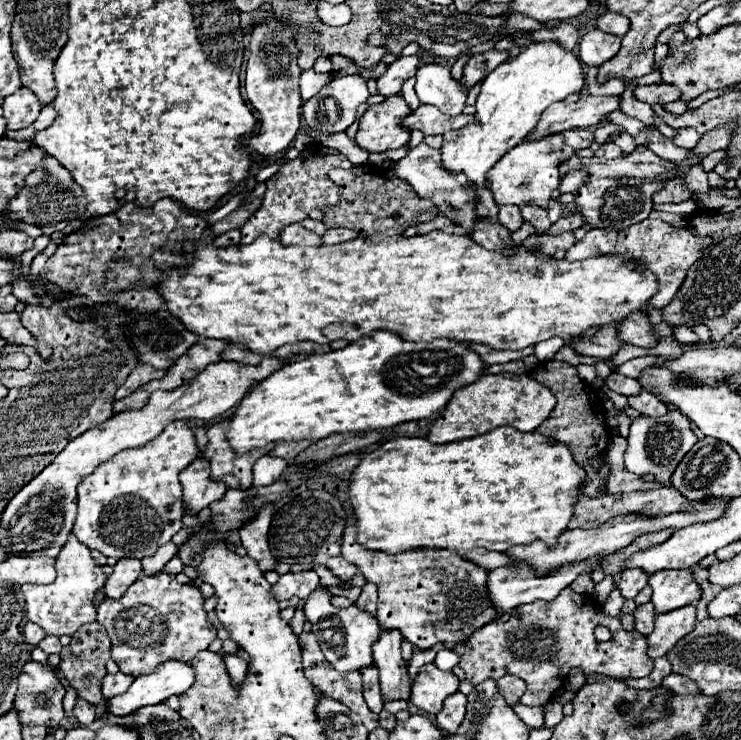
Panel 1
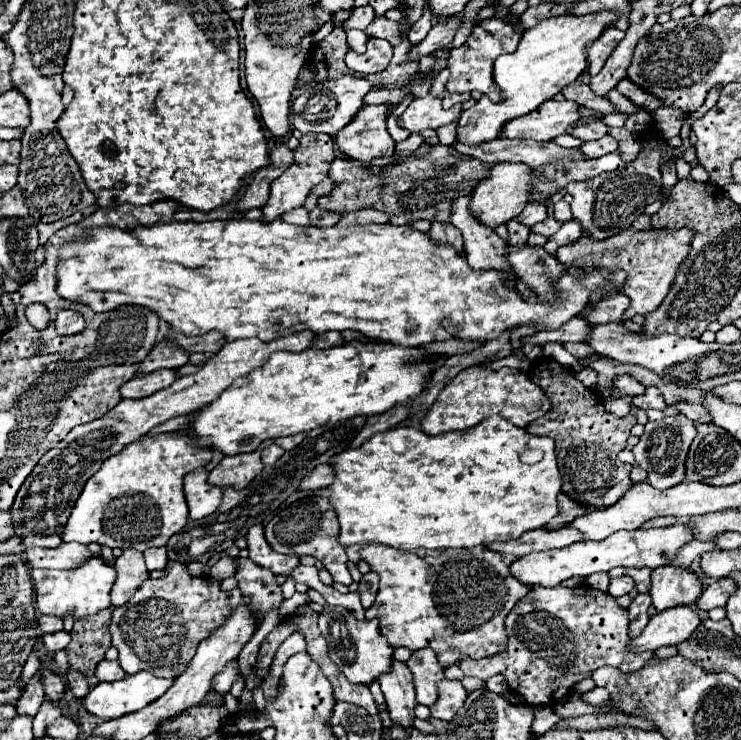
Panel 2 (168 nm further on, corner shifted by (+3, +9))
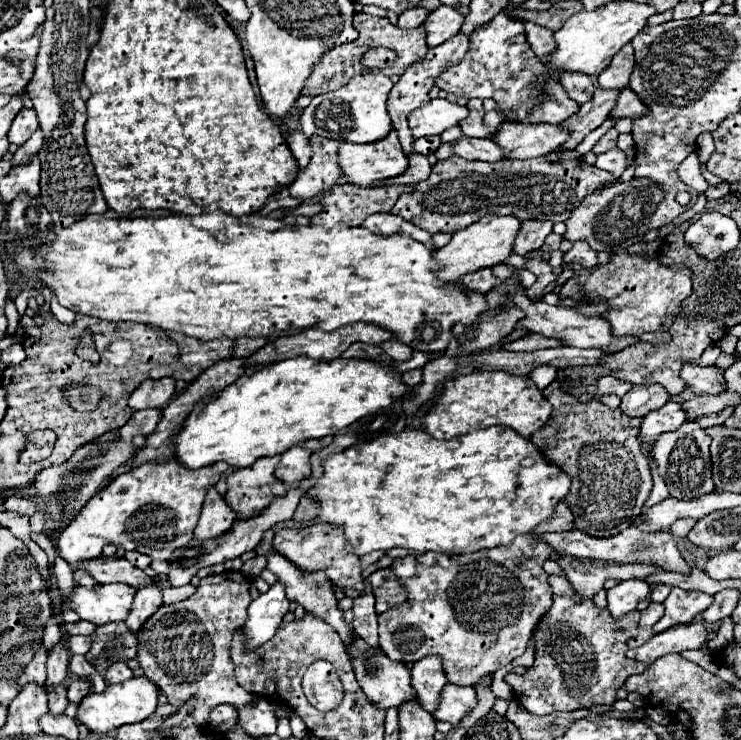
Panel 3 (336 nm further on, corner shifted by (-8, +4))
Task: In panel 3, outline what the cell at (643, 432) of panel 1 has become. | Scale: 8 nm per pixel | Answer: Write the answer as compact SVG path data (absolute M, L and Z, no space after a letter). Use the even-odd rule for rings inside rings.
M686 421L676 431L666 431L666 435L660 435L660 439L656 439L652 449L652 461L656 463L656 469L664 479L672 497L688 501L714 491L708 447L710 447L710 437L704 433L700 425L692 421Z

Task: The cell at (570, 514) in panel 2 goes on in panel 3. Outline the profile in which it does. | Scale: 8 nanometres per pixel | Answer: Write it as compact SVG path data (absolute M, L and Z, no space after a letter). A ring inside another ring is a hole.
M560 501L556 505L554 517L548 519L546 523L540 523L534 529L534 533L548 533L548 531L552 533L552 531L570 531L570 529L574 529L574 515L572 515L568 503L566 501Z

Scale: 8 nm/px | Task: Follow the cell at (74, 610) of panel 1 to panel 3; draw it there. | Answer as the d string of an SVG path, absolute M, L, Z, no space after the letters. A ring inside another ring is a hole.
M124 583L96 585L92 589L76 585L68 597L62 597L60 611L72 609L80 615L80 619L92 621L96 625L104 625L110 621L124 621L128 617L134 593L136 589Z

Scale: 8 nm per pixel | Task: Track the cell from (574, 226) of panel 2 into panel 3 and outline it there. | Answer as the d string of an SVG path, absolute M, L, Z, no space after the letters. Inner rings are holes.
M576 241L570 251L564 253L564 263L578 263L582 267L594 267L598 263L596 251L586 241Z

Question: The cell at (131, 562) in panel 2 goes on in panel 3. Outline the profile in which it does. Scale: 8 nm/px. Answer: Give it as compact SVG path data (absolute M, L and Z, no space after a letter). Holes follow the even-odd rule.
M152 581L152 585L140 587L136 591L136 599L132 601L132 611L128 613L126 619L128 629L136 633L142 627L142 623L148 619L148 615L152 615L160 605L162 605L160 581Z

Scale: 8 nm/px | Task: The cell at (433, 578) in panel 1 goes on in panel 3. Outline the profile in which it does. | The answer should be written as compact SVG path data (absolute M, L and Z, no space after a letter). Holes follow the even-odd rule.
M518 537L510 547L496 547L492 551L478 551L470 555L438 553L434 555L434 563L428 563L416 555L394 559L390 569L402 583L408 601L378 615L380 647L390 659L402 663L418 661L426 655L438 655L444 661L444 671L450 683L474 685L482 675L492 675L526 651L534 625L552 605L552 587L548 583L548 573L542 569L550 553L552 549L544 541Z

